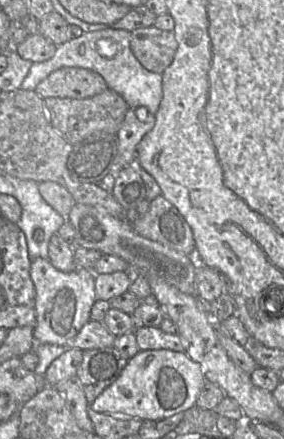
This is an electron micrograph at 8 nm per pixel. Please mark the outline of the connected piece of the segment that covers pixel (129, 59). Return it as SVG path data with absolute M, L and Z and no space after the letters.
M108 28L85 32L80 37L57 45L52 58L32 63L20 89L34 90L43 79L59 68L80 67L100 74L108 88L121 95L129 108L144 106L155 114L162 99L162 73L148 71L140 65L130 48L130 36L130 31Z

